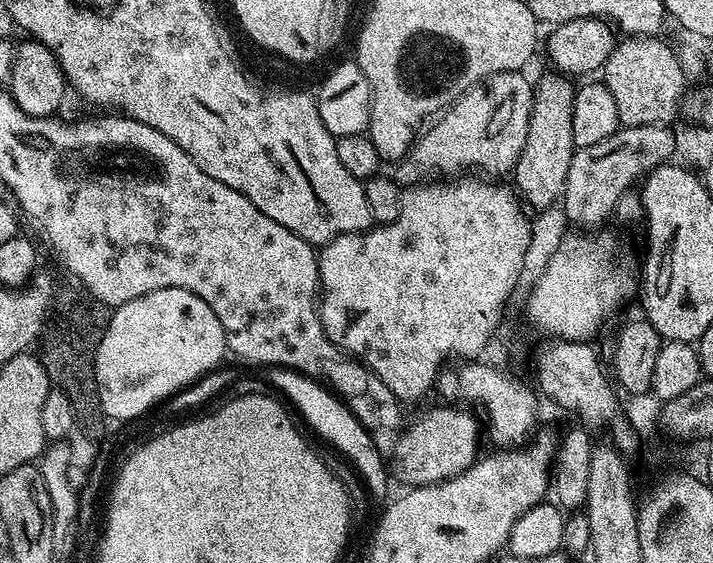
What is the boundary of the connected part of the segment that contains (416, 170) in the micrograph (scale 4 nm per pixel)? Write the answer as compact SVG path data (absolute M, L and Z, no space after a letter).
M523 71L496 72L487 80L482 80L470 90L466 90L449 108L444 109L434 122L419 133L411 152L395 165L394 176L401 185L411 186L421 178L432 178L435 172L444 178L457 174L468 174L475 170L488 178L500 178L503 172L511 173L516 167L518 158L526 146L526 130L530 126L534 84L524 77Z

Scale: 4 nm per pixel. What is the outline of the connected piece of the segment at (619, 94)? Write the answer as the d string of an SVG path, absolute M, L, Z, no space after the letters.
M659 35L654 36L629 36L627 38L621 39L617 43L616 48L610 54L610 58L605 62L602 69L602 83L607 86L610 90L610 95L614 97L614 106L618 106L618 118L620 119L621 125L623 127L634 127L634 126L650 126L651 124L663 124L671 125L673 123L672 119L677 119L678 113L680 111L680 99L683 98L686 91L686 83L684 84L684 79L686 79L686 73L683 70L681 57L676 57L676 52L667 44L666 41L662 40Z

